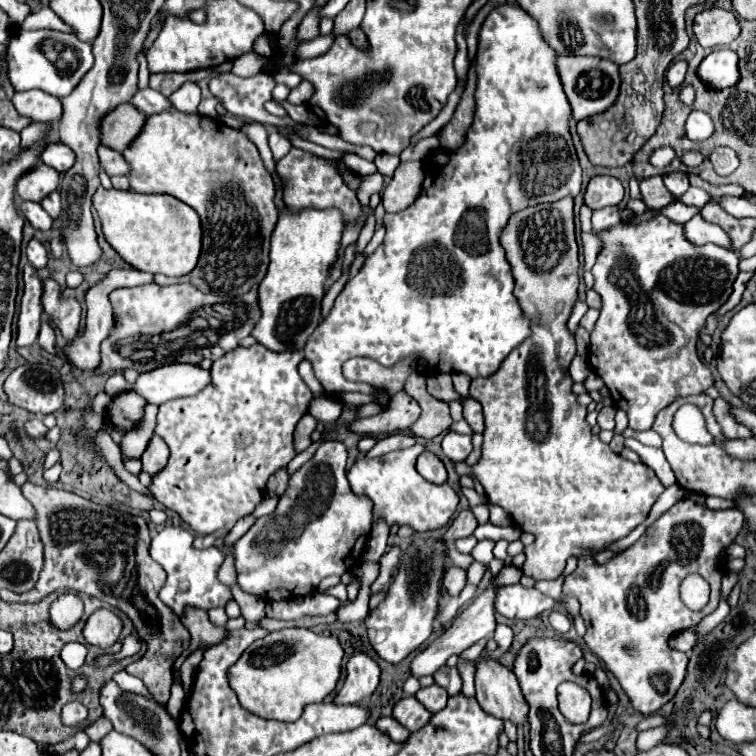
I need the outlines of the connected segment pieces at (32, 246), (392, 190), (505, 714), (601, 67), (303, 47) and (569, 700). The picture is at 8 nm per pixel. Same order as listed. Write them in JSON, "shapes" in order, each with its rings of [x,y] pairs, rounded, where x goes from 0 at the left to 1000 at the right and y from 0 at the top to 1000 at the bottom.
{"shapes":[[[[42,316],[34,327],[34,337],[37,337],[37,345],[48,353],[48,356],[56,356],[63,351],[63,332],[61,327],[50,319],[50,316]]],[[[529,216],[521,234],[505,253],[505,271],[511,282],[534,279],[550,266],[558,247],[558,216]]],[[[630,872],[630,927],[635,935],[680,956],[693,956],[698,930],[688,914],[683,893],[656,872]]],[[[743,73],[738,75],[735,83],[762,160],[799,149],[815,134],[820,118],[820,99],[815,83],[794,75],[762,75],[762,73]]],[[[440,42],[434,46],[423,46],[414,53],[399,56],[392,67],[394,78],[410,78],[429,71],[438,62],[443,48]]],[[[746,901],[738,909],[738,930],[754,954],[772,954],[780,946],[780,919],[762,903]]]]}

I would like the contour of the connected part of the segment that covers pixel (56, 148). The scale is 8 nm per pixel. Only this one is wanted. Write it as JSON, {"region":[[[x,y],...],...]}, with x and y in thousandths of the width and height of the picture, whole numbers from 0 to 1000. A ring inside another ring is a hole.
{"region":[[[66,189],[58,202],[56,202],[56,213],[66,221],[71,221],[74,226],[85,229],[95,221],[95,216],[101,213],[101,202],[85,192],[85,189]]]}

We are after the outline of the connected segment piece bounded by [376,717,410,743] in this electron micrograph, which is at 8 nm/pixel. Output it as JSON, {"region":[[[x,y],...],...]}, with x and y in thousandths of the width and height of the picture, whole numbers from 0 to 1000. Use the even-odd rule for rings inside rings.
{"region":[[[503,948],[503,951],[497,954],[497,962],[500,962],[503,967],[508,967],[519,980],[526,980],[526,983],[537,980],[540,972],[542,972],[542,967],[540,967],[537,962],[532,962],[532,959],[529,959],[524,951],[519,951],[519,948]]]}

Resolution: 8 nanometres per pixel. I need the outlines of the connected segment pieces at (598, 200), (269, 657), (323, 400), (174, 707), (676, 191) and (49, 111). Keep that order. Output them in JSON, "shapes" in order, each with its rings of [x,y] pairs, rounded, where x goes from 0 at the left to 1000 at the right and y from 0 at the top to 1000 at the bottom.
{"shapes":[[[[788,231],[780,237],[772,258],[772,269],[780,276],[796,276],[804,271],[817,271],[825,261],[825,247],[815,234]]],[[[386,829],[386,832],[370,832],[360,835],[352,843],[336,848],[317,869],[312,880],[304,882],[302,898],[304,909],[312,914],[317,930],[331,943],[347,948],[347,951],[362,951],[362,954],[392,954],[397,951],[399,940],[410,930],[423,930],[429,922],[434,922],[450,898],[452,885],[452,869],[455,858],[444,843],[421,840],[402,829]]],[[[418,525],[407,541],[407,546],[423,560],[442,560],[450,552],[452,533],[437,525]]],[[[231,901],[226,909],[225,923],[220,931],[224,944],[231,951],[237,951],[246,933],[246,917],[241,906]]],[[[884,229],[877,233],[877,239],[892,266],[897,266],[913,247],[909,229]]],[[[29,120],[29,123],[19,123],[16,131],[21,147],[26,147],[26,152],[40,155],[42,160],[50,163],[63,163],[63,160],[77,160],[82,152],[82,136],[77,128],[69,128],[58,120]]]]}

